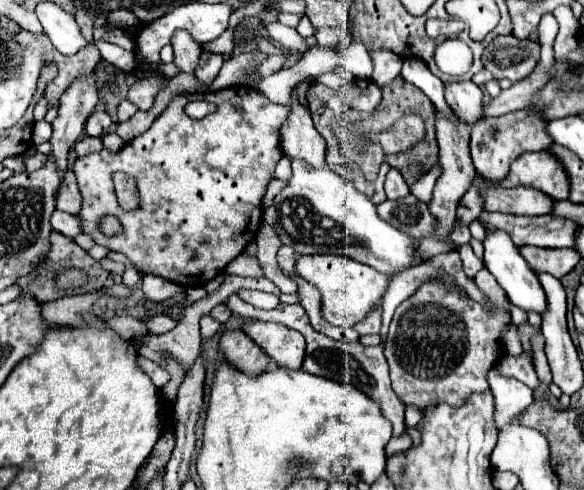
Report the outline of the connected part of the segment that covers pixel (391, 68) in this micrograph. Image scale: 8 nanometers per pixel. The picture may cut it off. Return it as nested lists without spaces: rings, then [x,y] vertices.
[[[368,49],[368,53],[374,63],[372,79],[378,83],[378,87],[382,87],[386,81],[390,81],[390,77],[400,75],[402,59],[396,53],[390,53],[384,49]]]

